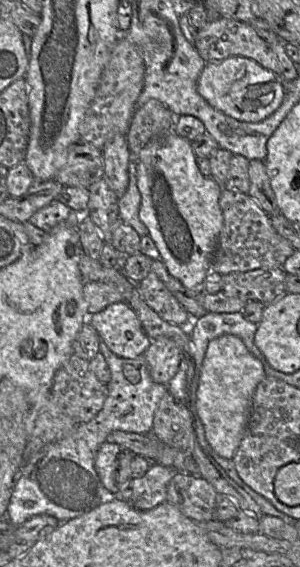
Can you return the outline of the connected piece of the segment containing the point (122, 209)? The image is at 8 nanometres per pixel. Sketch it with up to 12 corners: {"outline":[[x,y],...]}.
{"outline":[[136,162],[128,165],[128,187],[118,199],[119,217],[140,236],[149,235],[139,218],[141,195]]}

